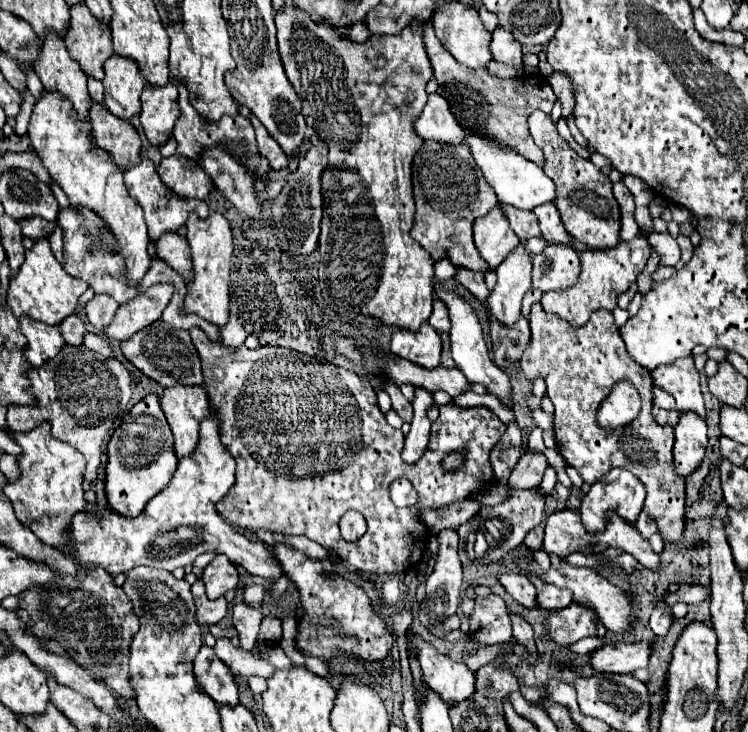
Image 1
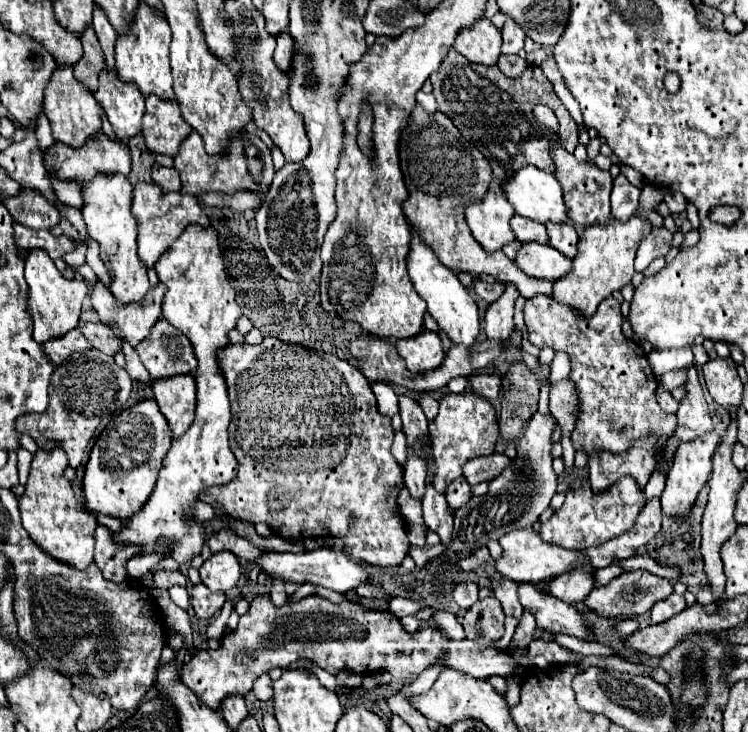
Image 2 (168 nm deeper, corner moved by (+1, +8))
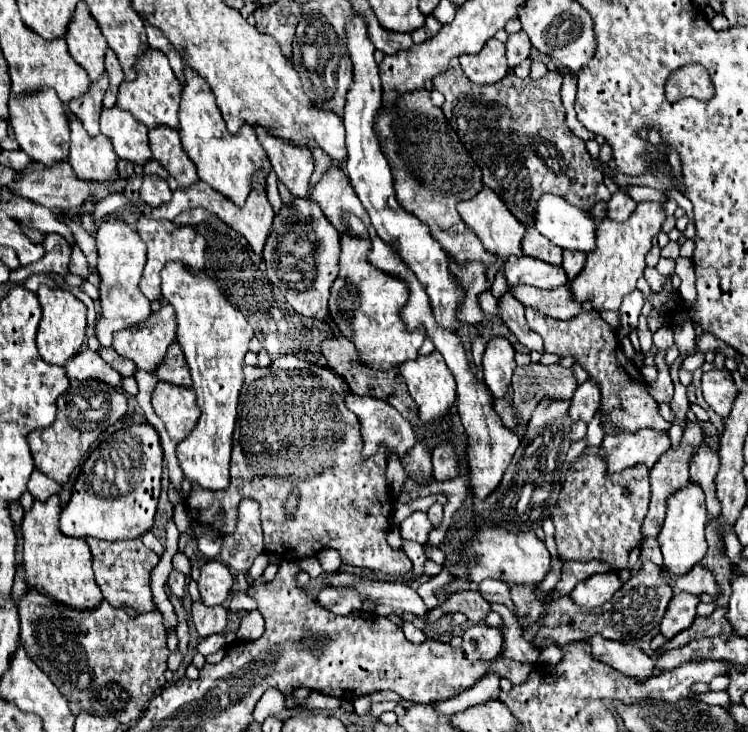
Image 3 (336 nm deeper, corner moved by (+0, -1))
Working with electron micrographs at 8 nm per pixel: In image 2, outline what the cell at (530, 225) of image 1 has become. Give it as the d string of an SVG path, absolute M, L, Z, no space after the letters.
M513 216L511 228L513 228L513 232L515 232L519 242L539 242L539 244L549 242L545 226L535 222L535 220L527 220L523 216Z

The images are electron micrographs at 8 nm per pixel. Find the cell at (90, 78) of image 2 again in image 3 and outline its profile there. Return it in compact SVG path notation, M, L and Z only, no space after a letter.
M102 73L102 77L94 83L90 83L90 89L68 103L68 109L84 123L86 131L90 135L98 135L98 121L100 121L100 109L102 109L102 97L108 89L108 73Z

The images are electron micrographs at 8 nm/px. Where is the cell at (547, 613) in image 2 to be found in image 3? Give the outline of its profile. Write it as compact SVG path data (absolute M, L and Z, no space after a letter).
M592 635L584 643L590 645L592 657L620 669L624 675L640 677L640 679L646 679L652 675L652 667L654 667L652 657L648 657L644 651L640 651L634 645L610 641L600 635Z

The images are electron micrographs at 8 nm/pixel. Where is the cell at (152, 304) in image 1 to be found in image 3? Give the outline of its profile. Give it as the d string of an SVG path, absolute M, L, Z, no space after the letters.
M164 303L160 311L152 313L144 323L116 331L112 347L126 359L132 359L138 369L154 371L168 345L176 337L176 319L170 303Z

